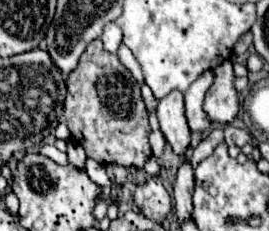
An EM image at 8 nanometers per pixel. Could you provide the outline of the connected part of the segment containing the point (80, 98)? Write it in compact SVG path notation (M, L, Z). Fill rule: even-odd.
M100 39L86 47L78 67L66 79L66 89L64 119L72 139L84 147L86 155L100 165L116 163L142 169L152 155L148 143L152 129L148 125L148 111L140 95L140 85L132 81L130 71L114 53L104 51Z

